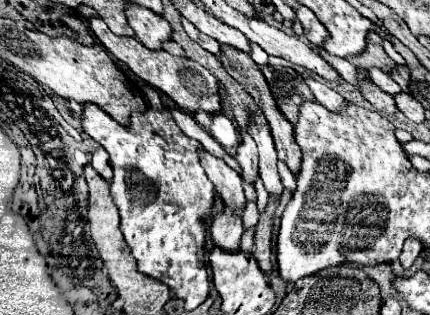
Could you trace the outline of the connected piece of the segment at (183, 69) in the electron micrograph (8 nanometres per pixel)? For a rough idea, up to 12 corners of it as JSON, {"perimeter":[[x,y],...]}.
{"perimeter":[[100,17],[88,27],[136,77],[186,113],[220,111],[220,83],[206,67],[134,37]]}

